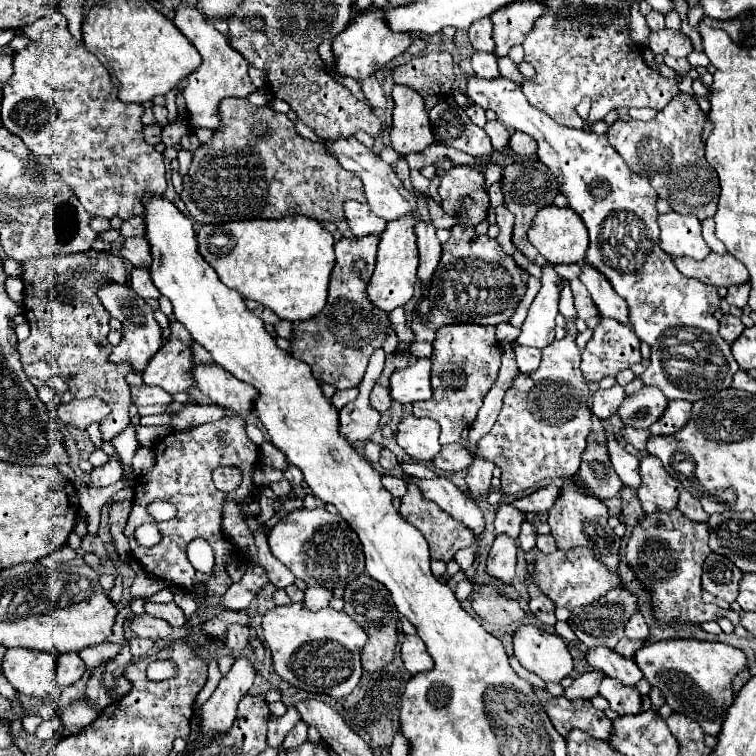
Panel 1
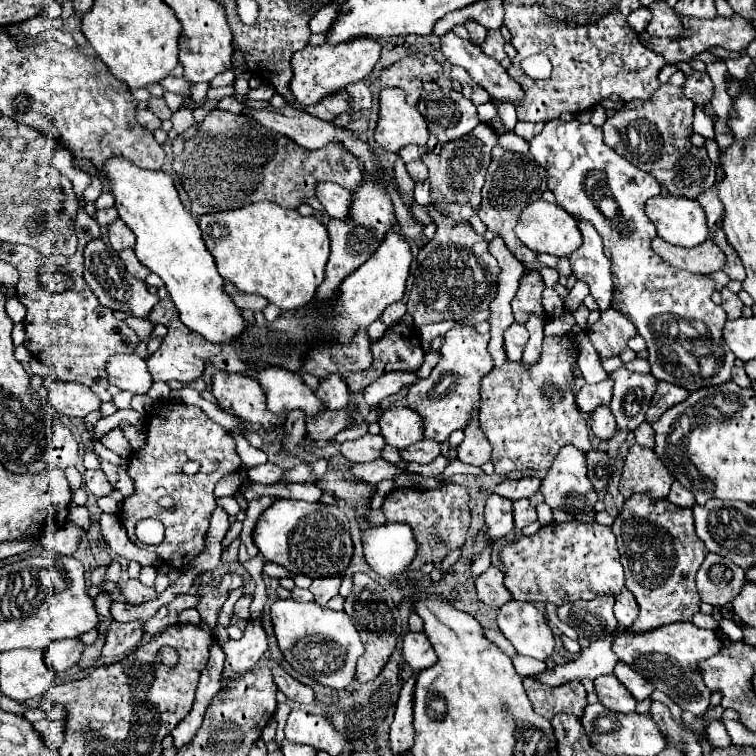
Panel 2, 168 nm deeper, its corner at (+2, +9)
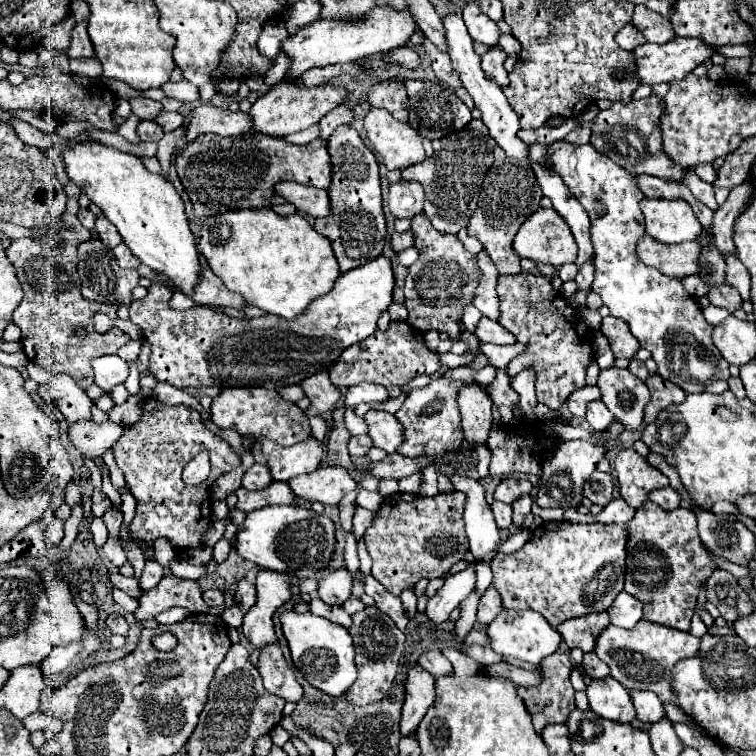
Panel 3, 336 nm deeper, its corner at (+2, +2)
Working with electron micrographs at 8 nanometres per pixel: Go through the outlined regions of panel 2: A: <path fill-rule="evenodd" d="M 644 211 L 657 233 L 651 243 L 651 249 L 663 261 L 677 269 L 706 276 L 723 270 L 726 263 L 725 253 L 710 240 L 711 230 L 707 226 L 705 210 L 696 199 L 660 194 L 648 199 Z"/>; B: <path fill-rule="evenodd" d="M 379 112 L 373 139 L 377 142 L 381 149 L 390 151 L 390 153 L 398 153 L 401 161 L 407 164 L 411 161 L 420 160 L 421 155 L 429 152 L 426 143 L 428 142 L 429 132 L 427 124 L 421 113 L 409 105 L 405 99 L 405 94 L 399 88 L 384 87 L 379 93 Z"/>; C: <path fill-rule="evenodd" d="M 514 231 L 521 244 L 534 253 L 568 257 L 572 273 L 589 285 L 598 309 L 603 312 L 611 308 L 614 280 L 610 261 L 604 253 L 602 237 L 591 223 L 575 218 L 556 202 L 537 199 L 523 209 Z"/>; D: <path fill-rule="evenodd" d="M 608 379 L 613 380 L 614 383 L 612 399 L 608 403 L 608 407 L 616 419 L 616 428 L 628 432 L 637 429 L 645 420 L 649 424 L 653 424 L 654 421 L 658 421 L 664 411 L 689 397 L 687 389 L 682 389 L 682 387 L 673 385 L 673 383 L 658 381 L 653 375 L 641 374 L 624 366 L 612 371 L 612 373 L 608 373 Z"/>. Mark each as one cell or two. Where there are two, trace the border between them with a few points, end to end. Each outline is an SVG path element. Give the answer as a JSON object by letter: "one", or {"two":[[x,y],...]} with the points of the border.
{"A":{"two":[[657,236],[671,244],[687,247],[698,244],[705,239],[709,240]]},"B":{"two":[[425,146],[408,144],[398,152]]},"C":{"two":[[579,219],[577,227],[581,235],[581,243],[569,257]]},"D":{"two":[[658,381],[646,408],[646,419]]}}

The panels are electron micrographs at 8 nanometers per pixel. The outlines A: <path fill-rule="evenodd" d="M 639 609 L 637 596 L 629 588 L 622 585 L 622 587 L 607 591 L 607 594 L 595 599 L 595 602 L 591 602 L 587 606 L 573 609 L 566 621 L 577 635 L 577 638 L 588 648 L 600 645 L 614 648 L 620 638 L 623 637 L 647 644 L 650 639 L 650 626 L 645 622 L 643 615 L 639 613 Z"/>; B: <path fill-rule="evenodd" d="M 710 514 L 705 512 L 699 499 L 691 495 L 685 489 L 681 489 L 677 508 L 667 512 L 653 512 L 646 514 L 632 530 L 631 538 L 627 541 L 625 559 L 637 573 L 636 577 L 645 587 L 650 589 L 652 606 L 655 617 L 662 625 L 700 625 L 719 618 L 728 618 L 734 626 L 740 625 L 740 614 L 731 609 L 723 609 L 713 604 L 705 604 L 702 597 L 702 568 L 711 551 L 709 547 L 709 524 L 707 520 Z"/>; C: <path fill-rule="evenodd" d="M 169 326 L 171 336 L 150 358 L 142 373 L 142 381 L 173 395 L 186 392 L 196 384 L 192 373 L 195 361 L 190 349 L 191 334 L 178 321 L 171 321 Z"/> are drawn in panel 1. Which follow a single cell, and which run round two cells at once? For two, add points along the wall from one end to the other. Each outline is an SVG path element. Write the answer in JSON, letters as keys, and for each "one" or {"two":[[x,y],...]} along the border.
{"A":{"two":[[638,613],[635,613],[624,624],[624,636]]},"B":{"two":[[676,508],[695,521],[706,522]]},"C":"one"}

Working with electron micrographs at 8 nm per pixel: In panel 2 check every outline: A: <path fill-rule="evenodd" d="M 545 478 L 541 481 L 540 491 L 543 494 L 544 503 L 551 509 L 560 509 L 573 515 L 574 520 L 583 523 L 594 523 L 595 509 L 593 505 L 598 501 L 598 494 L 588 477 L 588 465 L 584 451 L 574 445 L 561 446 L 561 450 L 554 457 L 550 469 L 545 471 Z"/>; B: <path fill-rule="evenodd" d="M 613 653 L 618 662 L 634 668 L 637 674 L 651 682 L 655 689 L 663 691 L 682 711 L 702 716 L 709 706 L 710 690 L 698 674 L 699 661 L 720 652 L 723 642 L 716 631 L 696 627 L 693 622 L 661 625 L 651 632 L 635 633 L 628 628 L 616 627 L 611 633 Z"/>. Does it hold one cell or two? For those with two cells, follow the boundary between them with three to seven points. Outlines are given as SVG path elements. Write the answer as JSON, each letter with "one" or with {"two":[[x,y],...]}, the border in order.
{"A":"one","B":"one"}

